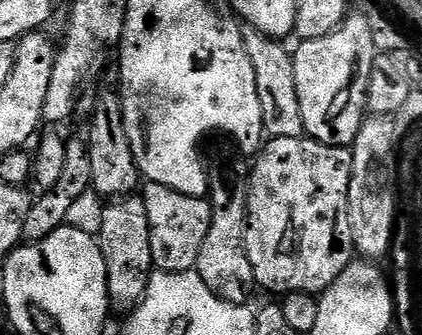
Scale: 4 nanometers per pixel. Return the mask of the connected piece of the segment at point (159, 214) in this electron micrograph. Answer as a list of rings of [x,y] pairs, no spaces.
[[[148,182],[142,184],[141,198],[145,213],[149,213],[149,241],[155,267],[160,271],[192,270],[209,233],[212,204],[206,203],[206,198],[177,193],[177,189]]]

